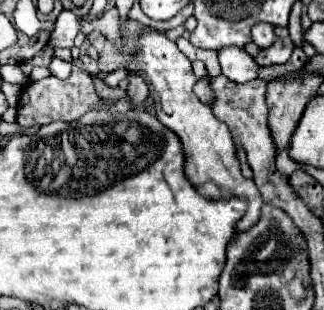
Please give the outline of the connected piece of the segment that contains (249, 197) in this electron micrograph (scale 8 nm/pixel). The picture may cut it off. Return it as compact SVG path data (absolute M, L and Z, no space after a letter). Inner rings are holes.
M155 30L143 32L131 62L127 64L127 70L133 74L141 74L147 80L149 92L155 98L157 120L161 120L161 124L173 130L181 140L183 158L185 158L183 172L185 178L189 178L189 182L193 184L193 188L209 200L245 198L247 210L243 218L237 222L235 234L241 234L251 226L255 226L259 222L261 206L263 206L261 194L255 182L241 174L229 128L221 120L217 120L211 108L193 94L193 84L197 82L197 76L193 74L191 62L177 48L177 44L171 42L163 32L155 32Z

